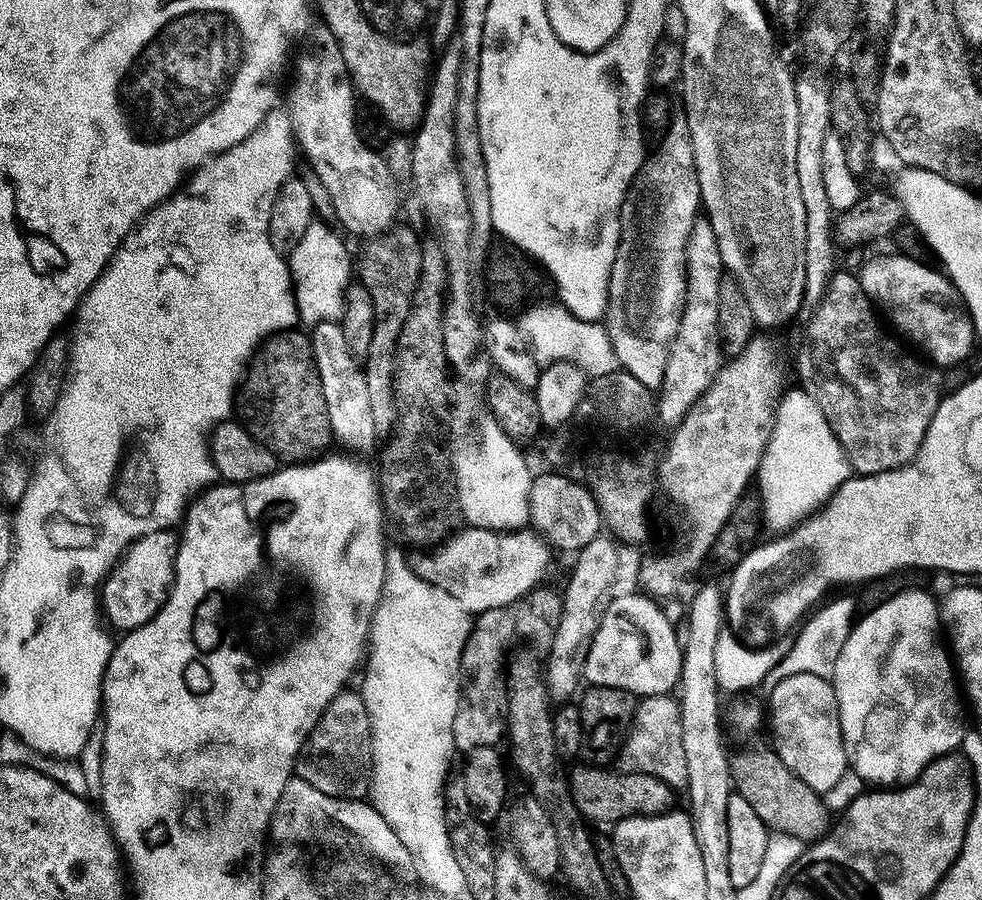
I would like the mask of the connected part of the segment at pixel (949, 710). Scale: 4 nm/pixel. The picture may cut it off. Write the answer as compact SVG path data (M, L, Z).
M920 588L882 601L873 612L861 615L853 623L852 632L834 666L831 682L838 698L848 766L868 783L865 785L906 785L916 780L931 760L955 753L963 745L966 704L958 687L953 657L942 639L940 605L937 597Z

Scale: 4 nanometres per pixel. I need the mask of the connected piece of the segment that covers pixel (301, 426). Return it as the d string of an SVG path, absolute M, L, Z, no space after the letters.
M300 331L275 332L260 341L234 396L238 422L280 462L307 461L323 453L328 440L333 439L326 394L322 394L322 378L318 378L318 366L314 362L312 338L307 331Z

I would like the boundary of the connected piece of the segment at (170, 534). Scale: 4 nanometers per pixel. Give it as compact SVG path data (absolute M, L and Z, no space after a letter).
M165 530L154 534L146 534L125 548L124 553L113 564L112 569L108 571L108 575L104 577L104 582L98 589L98 603L109 629L115 630L117 628L117 633L120 634L132 632L138 626L142 626L155 618L158 610L166 602L168 591L172 589L172 578L176 575L177 543L177 533L172 530Z

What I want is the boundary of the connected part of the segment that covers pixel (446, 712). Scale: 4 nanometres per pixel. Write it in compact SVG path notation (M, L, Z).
M389 555L384 566L384 595L380 598L380 605L372 613L372 631L370 633L370 647L366 652L366 667L364 672L364 685L358 688L369 711L373 732L373 778L370 793L370 803L373 808L386 818L391 828L405 830L404 828L416 828L423 830L428 824L450 824L450 816L446 811L446 785L449 783L448 767L452 764L452 755L458 752L456 746L456 715L460 709L460 659L462 650L466 646L466 638L474 627L473 617L458 602L458 598L450 598L446 590L438 590L430 586L418 576L412 569L411 563L400 556Z

